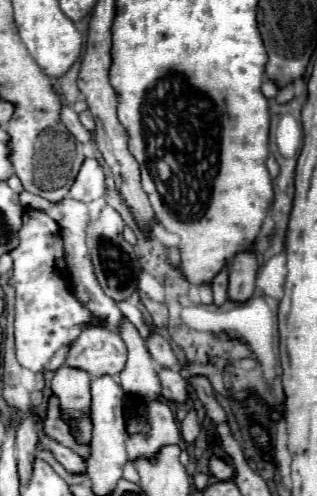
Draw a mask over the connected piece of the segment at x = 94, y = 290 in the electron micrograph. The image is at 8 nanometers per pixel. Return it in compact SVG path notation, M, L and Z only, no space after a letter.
M64 198L64 230L62 238L64 238L64 250L66 250L66 262L68 262L68 274L70 274L70 282L72 282L72 290L76 290L76 298L80 298L80 302L84 302L84 306L88 306L90 310L96 310L96 314L104 314L104 318L108 318L108 326L110 330L116 330L116 326L120 324L120 320L124 318L122 312L118 310L116 302L112 298L104 298L104 292L94 276L92 270L92 262L88 258L88 246L86 246L86 228L88 228L88 220L90 220L90 210L86 204L76 202L72 198Z

